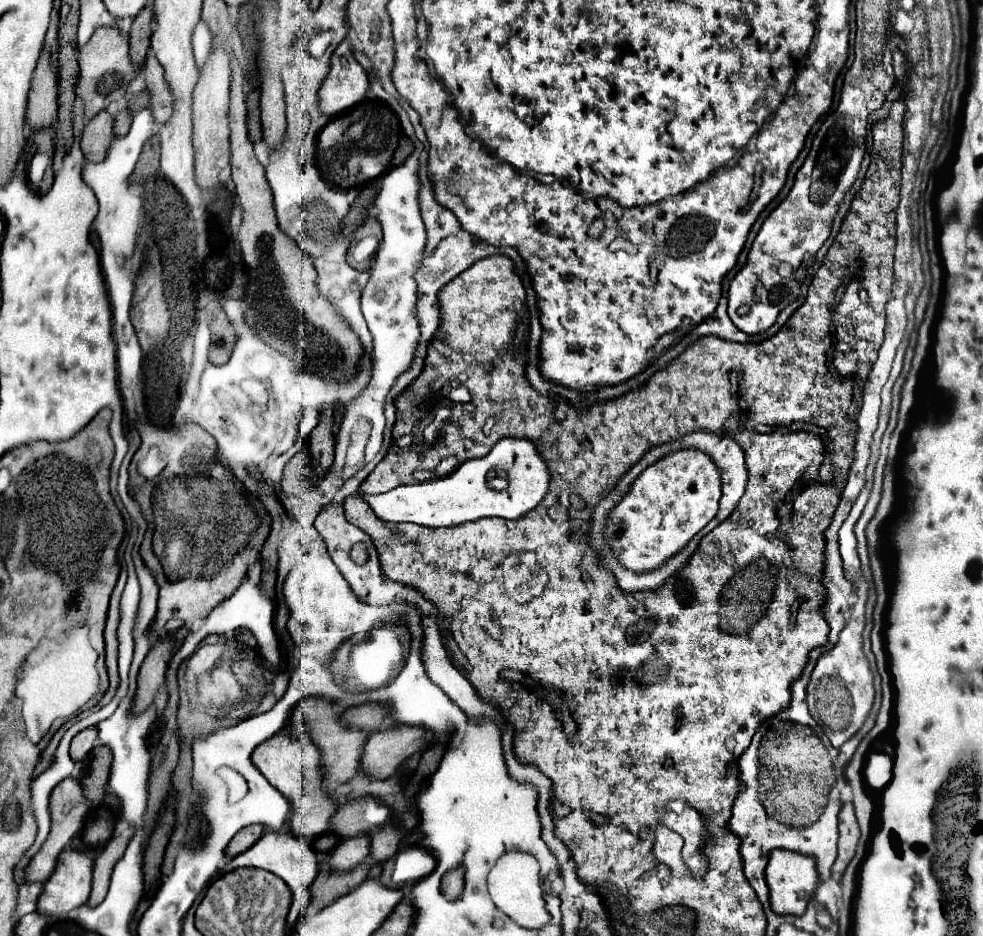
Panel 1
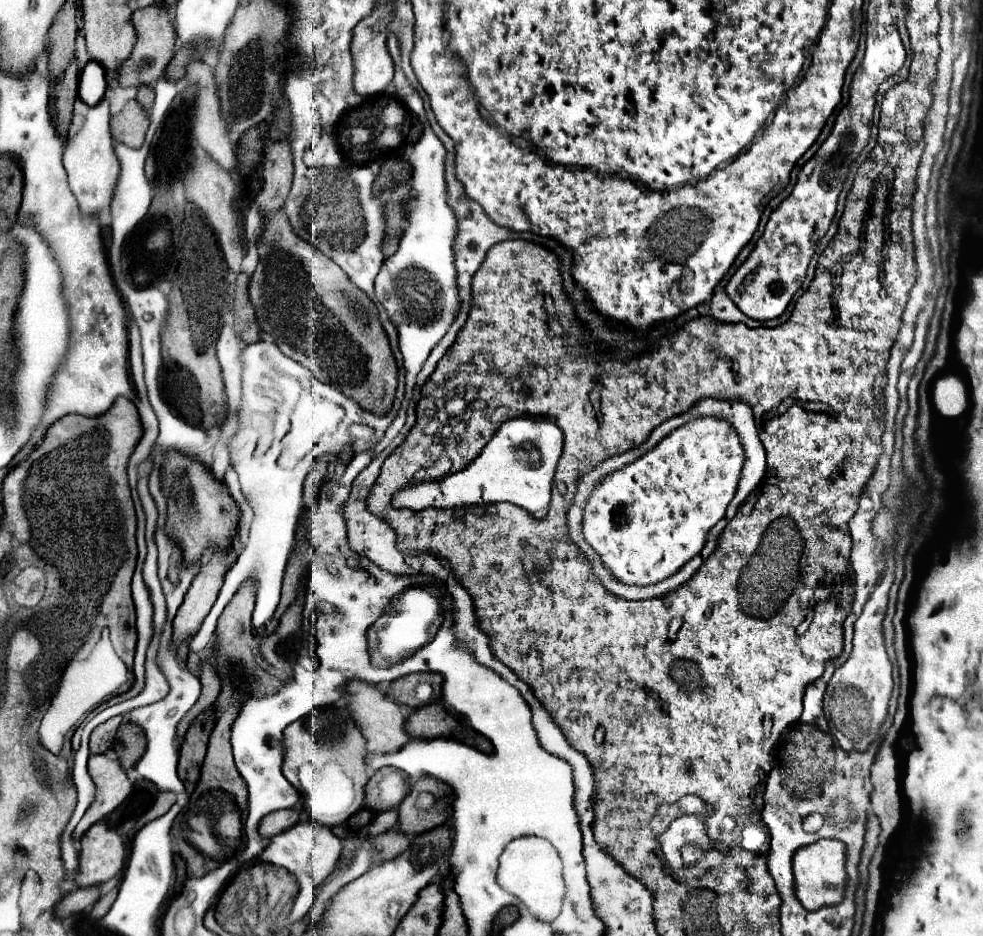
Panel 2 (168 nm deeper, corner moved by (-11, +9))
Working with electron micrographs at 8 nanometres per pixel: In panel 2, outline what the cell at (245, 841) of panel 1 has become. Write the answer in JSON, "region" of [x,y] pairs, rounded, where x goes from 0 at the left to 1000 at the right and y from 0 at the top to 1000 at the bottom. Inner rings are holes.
{"region":[[[298,863],[278,868],[278,870],[274,870],[274,872],[270,872],[270,874],[266,876],[263,889],[266,889],[266,893],[270,893],[270,895],[278,895],[278,893],[282,893],[284,889],[288,889],[288,887],[300,882],[300,880],[304,878],[304,872],[306,872],[306,870],[304,870],[302,865],[298,865]]]}

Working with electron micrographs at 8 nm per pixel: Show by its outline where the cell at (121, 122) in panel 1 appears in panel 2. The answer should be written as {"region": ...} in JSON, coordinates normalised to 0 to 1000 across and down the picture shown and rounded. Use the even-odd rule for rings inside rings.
{"region":[[[143,92],[141,94],[141,98],[139,98],[139,107],[141,107],[141,111],[145,111],[145,115],[148,118],[152,118],[154,113],[156,113],[156,105],[158,105],[158,98],[152,94],[152,92]]]}

